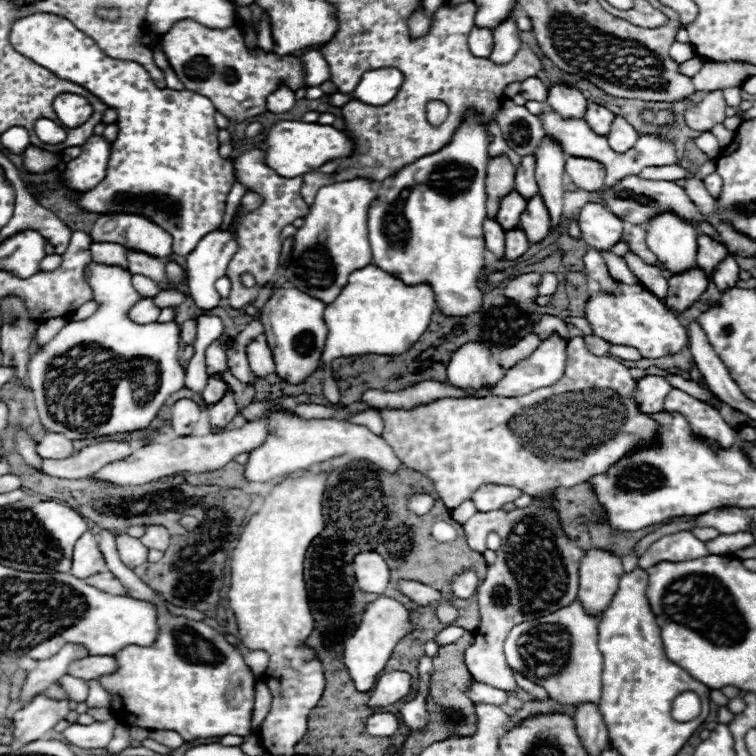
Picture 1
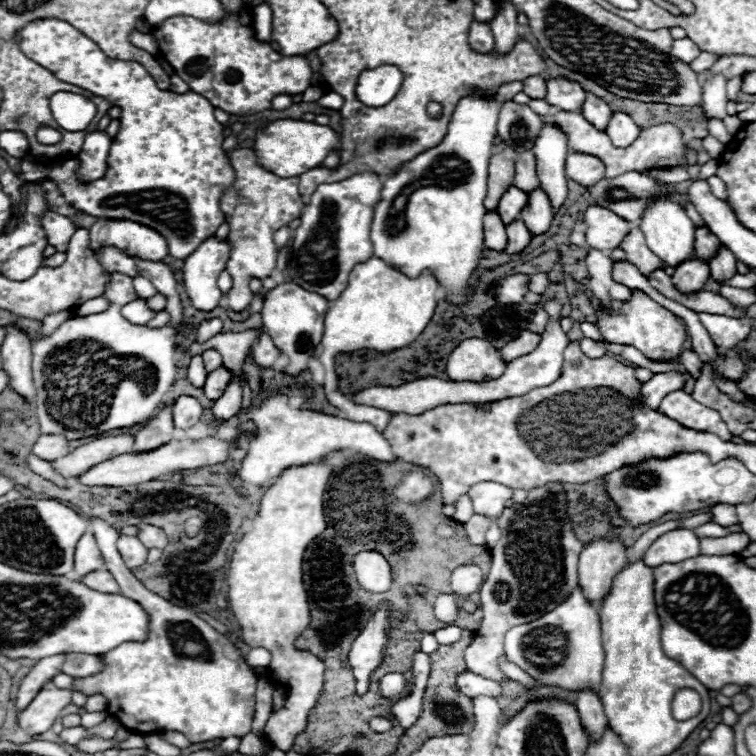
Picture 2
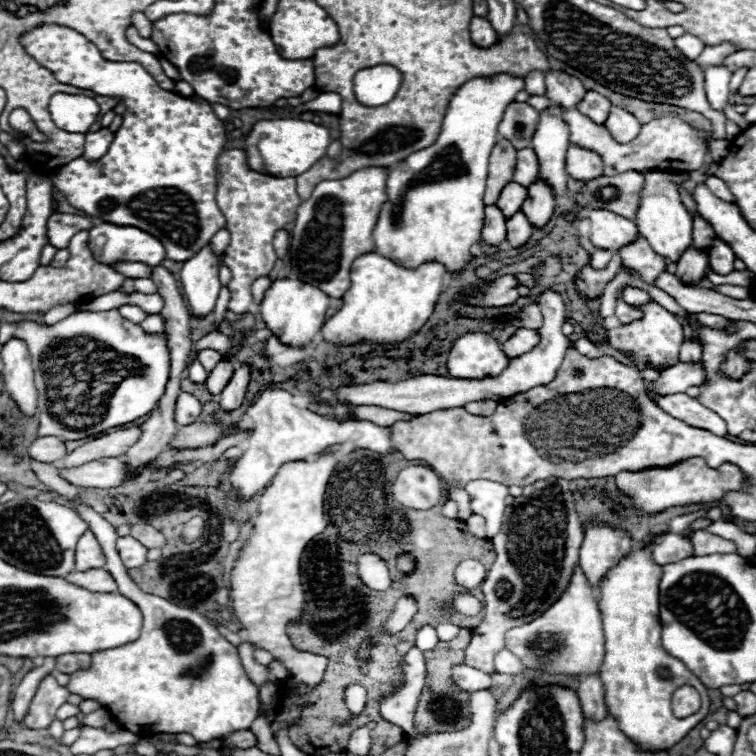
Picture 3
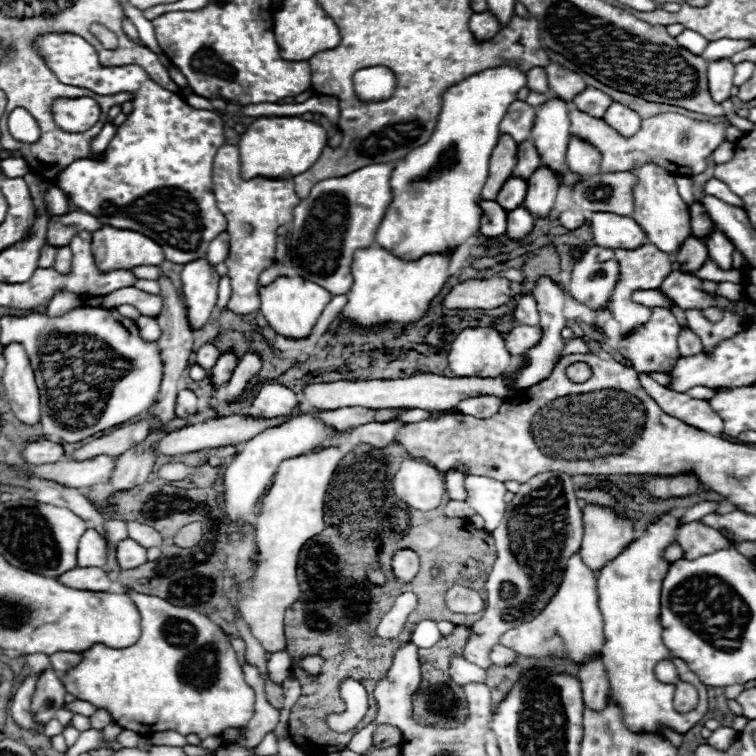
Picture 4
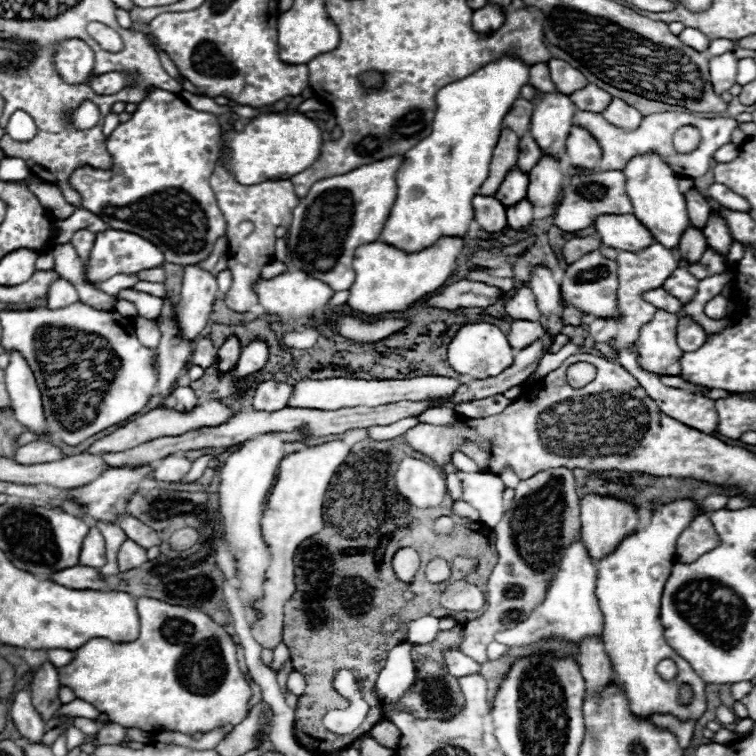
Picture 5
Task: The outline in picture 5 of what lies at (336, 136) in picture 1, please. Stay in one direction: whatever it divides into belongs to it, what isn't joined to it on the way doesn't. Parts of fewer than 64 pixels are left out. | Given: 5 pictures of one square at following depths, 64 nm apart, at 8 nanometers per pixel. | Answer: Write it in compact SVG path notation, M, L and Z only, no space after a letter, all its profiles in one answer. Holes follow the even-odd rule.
M260 114L238 134L222 134L224 146L232 150L228 168L242 184L290 178L314 164L320 156L322 130L304 114Z

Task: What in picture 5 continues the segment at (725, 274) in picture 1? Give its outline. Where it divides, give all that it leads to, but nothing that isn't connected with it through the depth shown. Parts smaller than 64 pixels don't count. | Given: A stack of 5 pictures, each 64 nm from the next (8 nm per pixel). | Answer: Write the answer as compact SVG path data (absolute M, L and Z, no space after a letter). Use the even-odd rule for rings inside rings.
M714 212L710 214L708 226L706 226L706 230L704 230L704 236L706 236L706 240L708 240L708 246L710 246L712 250L716 250L716 252L724 258L724 262L728 262L726 256L728 256L728 250L730 250L730 246L732 246L732 236L730 236L730 232L728 232L724 220L722 220L718 214L714 214Z

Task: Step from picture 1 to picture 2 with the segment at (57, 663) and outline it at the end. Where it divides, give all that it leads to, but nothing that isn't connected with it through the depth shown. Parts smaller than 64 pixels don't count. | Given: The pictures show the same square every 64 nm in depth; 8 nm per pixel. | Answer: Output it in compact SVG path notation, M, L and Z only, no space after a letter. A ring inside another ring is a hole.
M58 654L52 658L44 658L40 660L22 680L20 688L18 688L18 698L16 698L16 706L18 710L26 708L26 704L30 704L30 700L42 690L42 686L46 682L50 682L56 674L62 672L62 664L66 660L66 654Z

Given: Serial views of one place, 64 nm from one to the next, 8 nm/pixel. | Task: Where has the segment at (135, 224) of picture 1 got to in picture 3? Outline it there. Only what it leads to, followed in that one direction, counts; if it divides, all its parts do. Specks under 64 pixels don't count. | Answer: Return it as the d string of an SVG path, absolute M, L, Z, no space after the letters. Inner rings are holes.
M110 222L96 224L90 228L90 252L102 264L112 264L118 260L132 260L144 264L160 264L166 258L164 244L132 226L118 226Z

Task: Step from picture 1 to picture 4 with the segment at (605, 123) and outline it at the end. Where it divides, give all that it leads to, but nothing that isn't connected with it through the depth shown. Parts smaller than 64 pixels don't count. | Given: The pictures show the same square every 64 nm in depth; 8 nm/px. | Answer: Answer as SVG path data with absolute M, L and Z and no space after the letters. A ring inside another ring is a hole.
M586 88L582 94L578 94L578 96L574 98L574 104L576 104L578 110L590 112L590 116L602 118L604 112L606 112L606 108L612 104L612 100L610 100L608 94L600 92L600 90L596 90L596 88Z

